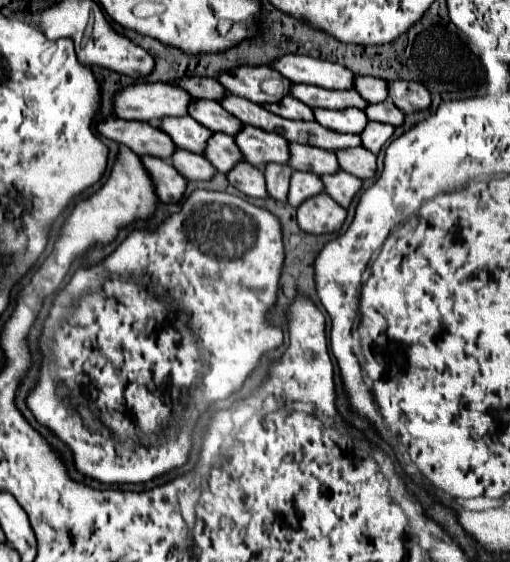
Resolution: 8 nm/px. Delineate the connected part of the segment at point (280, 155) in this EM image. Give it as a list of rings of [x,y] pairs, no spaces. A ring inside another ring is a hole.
[[[245,125],[239,135],[235,135],[239,149],[247,163],[263,169],[267,163],[287,163],[287,145],[285,137],[277,133],[269,133],[263,129],[253,129],[253,125]]]

